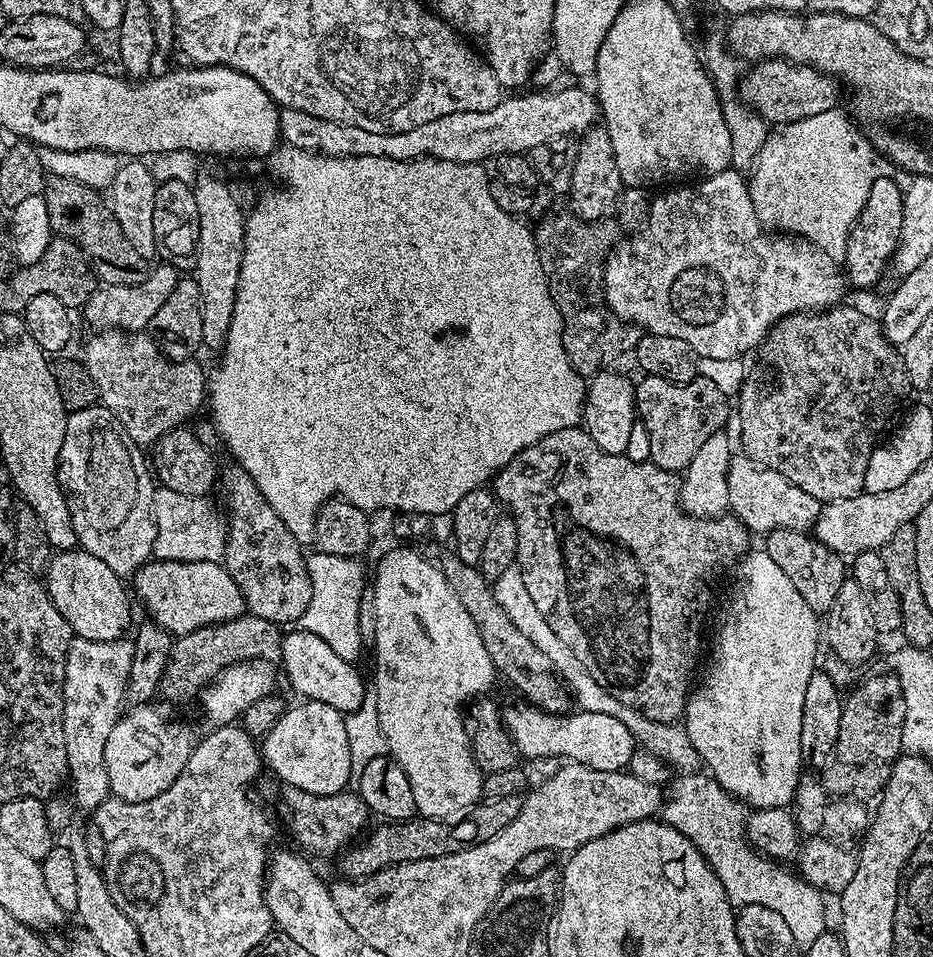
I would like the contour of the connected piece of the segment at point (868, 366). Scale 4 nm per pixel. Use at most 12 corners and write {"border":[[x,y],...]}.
{"border":[[781,318],[740,384],[743,455],[860,495],[910,392],[881,321]]}

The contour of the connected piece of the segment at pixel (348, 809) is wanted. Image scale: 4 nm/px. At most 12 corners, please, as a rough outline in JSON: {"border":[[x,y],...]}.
{"border":[[277,790],[309,857],[339,857],[370,813],[359,793]]}

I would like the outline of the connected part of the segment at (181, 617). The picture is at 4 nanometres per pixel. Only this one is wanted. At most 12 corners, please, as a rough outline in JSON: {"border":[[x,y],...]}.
{"border":[[151,560],[136,590],[182,637],[247,609],[219,562]]}

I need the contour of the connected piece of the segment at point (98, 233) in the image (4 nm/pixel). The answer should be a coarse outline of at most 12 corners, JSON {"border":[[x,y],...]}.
{"border":[[49,175],[53,233],[89,256],[99,281],[137,285],[147,257],[126,242],[97,189]]}

